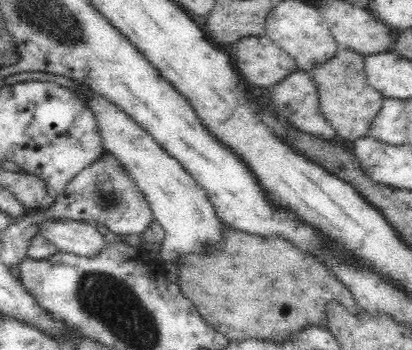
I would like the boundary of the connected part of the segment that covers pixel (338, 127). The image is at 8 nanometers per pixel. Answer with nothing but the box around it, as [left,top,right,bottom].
[309,49,384,141]

